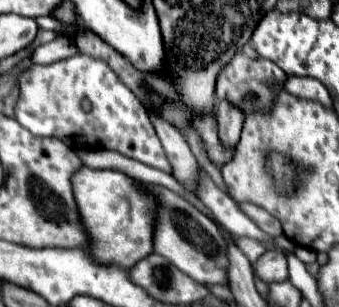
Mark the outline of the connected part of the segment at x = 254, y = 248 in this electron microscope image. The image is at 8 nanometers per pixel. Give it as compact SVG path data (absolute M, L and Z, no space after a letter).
M233 235L231 239L235 239L239 249L251 259L251 263L255 263L255 259L259 259L267 251L267 247L261 245L261 241L255 241L255 239L249 239L249 237L237 237L237 235Z

